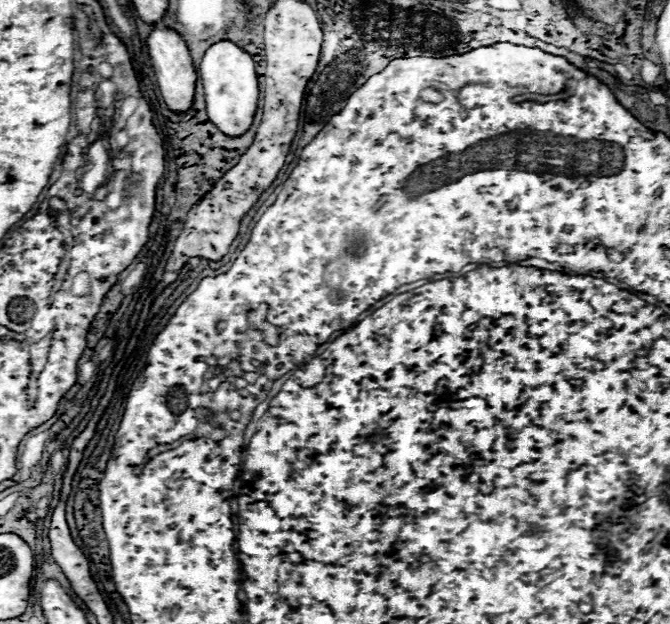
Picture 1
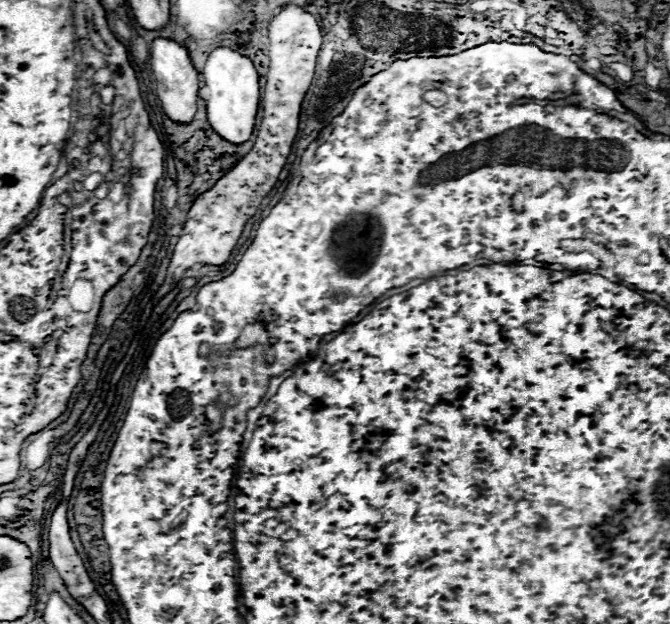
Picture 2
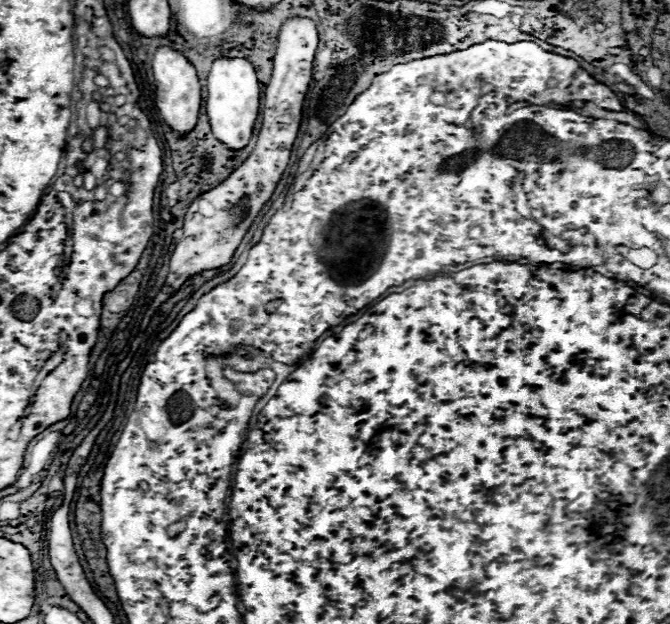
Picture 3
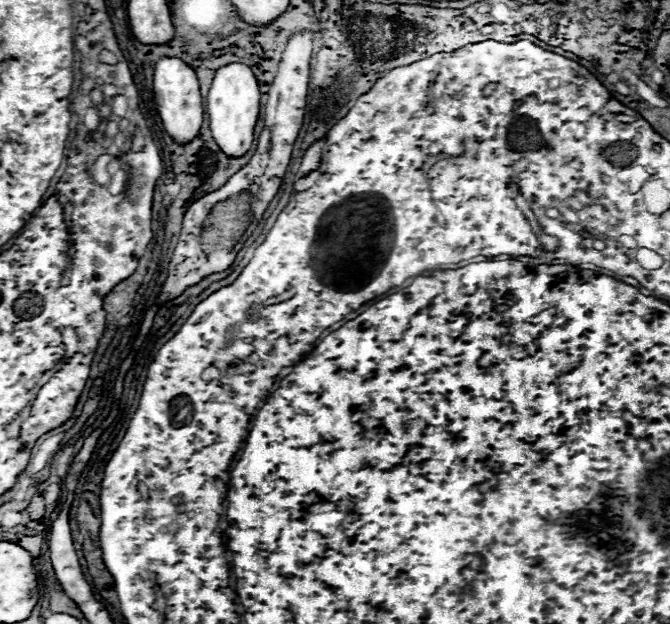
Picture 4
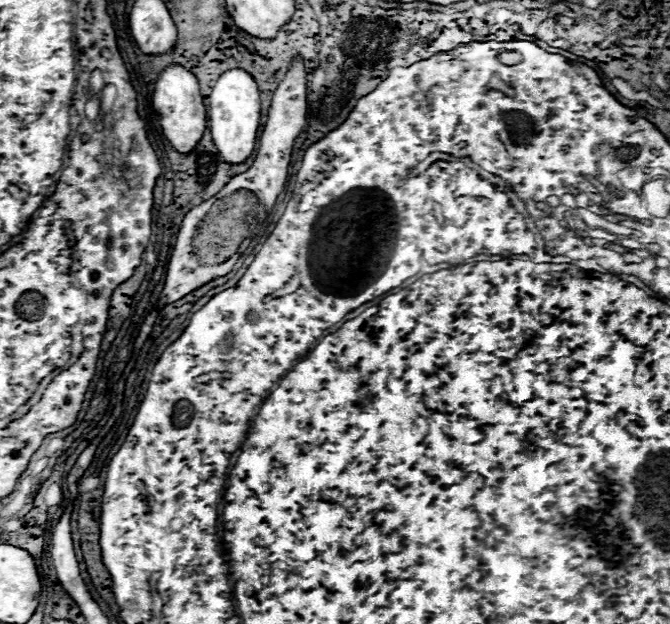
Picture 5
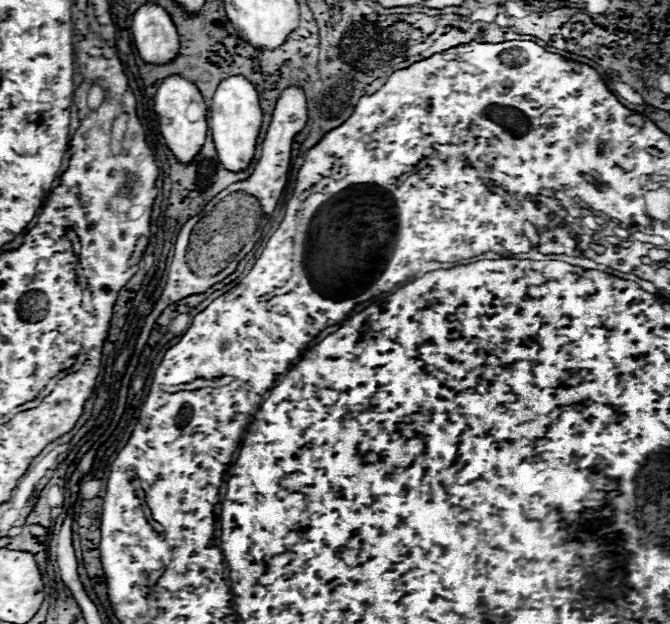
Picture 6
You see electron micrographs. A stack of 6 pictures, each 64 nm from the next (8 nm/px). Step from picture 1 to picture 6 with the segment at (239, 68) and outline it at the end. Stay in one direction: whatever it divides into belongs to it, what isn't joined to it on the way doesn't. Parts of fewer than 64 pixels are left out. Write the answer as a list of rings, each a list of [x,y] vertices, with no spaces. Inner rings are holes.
[[[244,76],[224,78],[212,96],[208,128],[214,138],[220,162],[228,170],[238,172],[238,170],[244,170],[252,162],[260,124],[262,124],[262,110],[260,110],[260,100],[258,100],[258,92],[254,84],[246,80]]]

